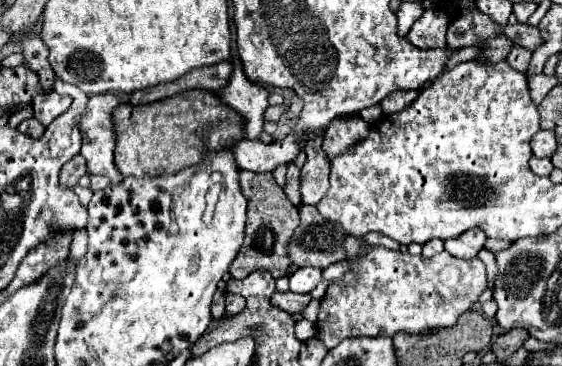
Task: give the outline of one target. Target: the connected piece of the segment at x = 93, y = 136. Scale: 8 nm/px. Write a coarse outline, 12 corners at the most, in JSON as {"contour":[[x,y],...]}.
{"contour":[[90,96],[82,156],[90,174],[118,184],[112,112],[118,96]]}

